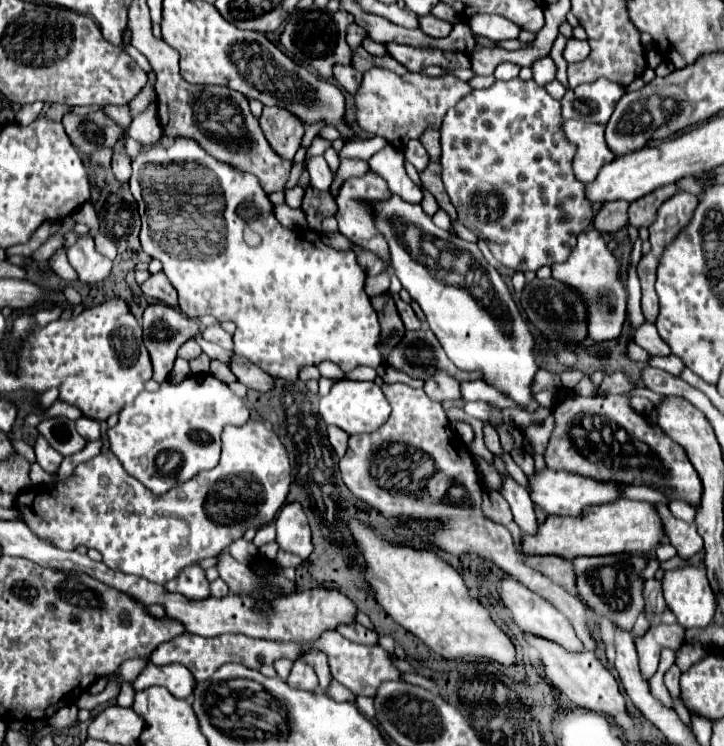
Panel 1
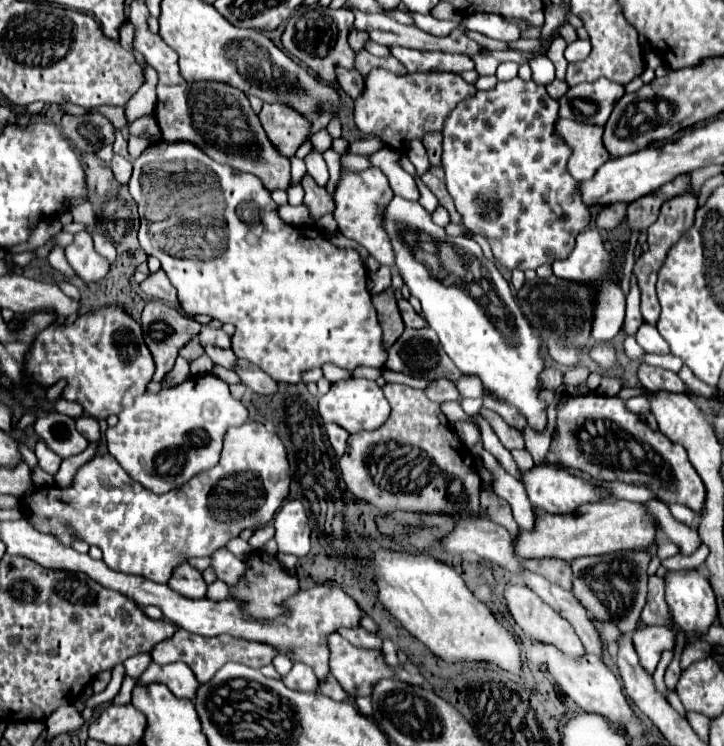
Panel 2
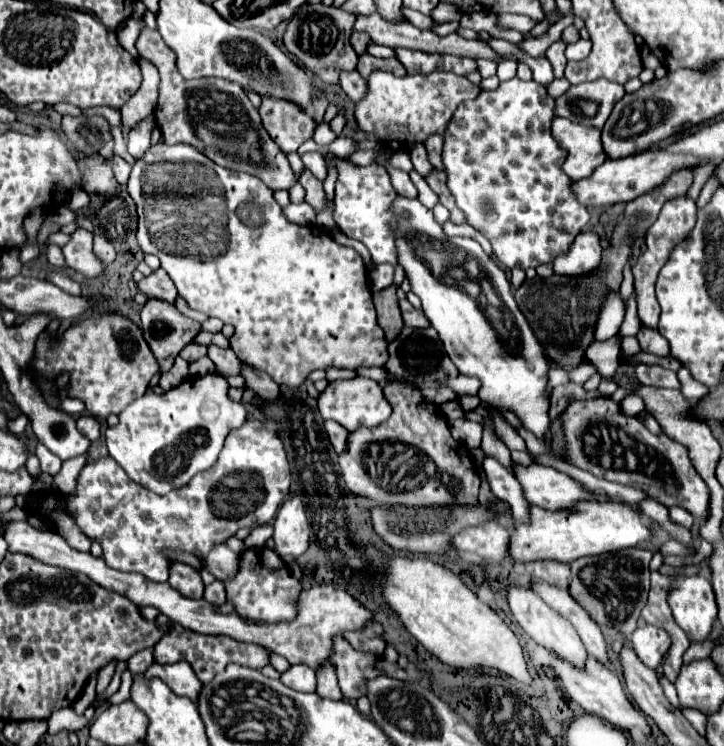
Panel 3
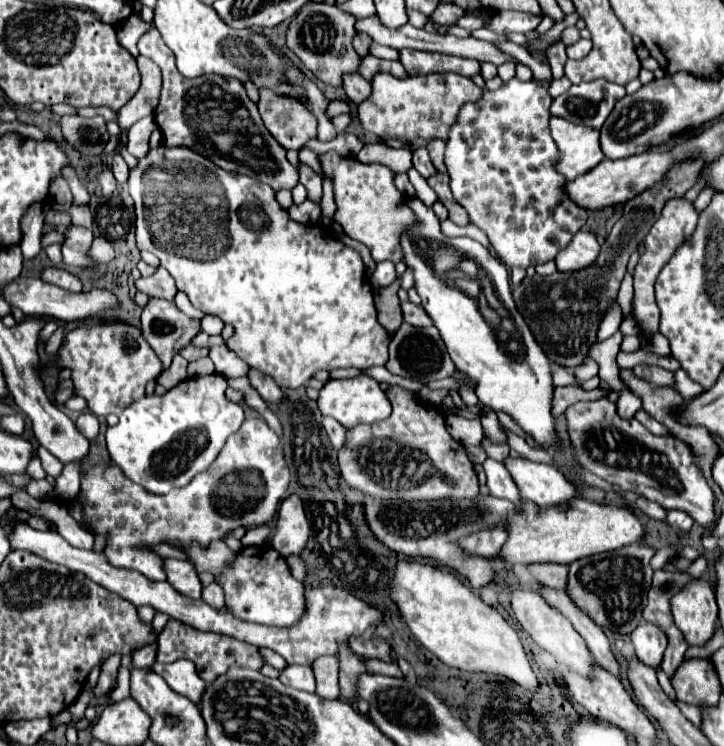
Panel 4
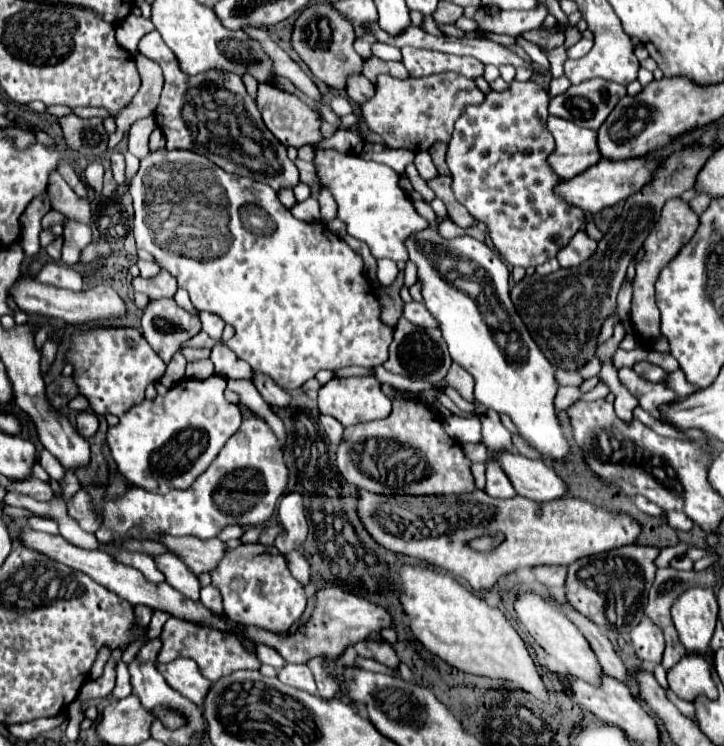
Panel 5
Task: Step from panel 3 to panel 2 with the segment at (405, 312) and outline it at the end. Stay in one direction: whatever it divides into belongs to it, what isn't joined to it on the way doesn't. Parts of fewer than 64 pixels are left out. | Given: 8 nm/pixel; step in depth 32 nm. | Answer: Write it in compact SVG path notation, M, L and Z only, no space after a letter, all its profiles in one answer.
M400 302L398 308L400 308L400 314L402 314L402 318L404 318L406 328L424 328L424 326L428 326L428 322L424 320L424 316L420 316L410 304Z

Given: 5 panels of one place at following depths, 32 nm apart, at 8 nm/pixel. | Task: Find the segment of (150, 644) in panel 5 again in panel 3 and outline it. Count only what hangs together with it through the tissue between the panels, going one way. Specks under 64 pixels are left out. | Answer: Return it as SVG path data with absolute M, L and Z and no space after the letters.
M150 648L150 650L140 650L138 654L134 654L134 656L128 658L128 670L130 670L132 674L144 672L152 662L154 662L154 648Z

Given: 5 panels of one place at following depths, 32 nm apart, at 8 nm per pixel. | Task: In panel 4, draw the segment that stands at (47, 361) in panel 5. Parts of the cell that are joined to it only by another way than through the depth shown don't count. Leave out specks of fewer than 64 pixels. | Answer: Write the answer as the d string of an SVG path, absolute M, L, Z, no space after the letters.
M66 323L58 327L52 336L46 340L46 344L44 344L44 352L46 352L48 356L54 356L54 354L60 350L60 346L64 338L65 325Z

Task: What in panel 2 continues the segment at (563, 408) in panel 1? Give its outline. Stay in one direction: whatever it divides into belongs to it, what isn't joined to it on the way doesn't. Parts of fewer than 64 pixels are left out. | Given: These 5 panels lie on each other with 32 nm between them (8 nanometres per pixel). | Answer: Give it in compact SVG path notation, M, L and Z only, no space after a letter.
M570 396L558 412L558 436L546 458L550 464L578 468L594 478L644 486L658 500L684 504L696 514L700 514L706 504L706 486L690 464L686 448L662 432L652 432L640 416L624 408L624 400L614 396Z

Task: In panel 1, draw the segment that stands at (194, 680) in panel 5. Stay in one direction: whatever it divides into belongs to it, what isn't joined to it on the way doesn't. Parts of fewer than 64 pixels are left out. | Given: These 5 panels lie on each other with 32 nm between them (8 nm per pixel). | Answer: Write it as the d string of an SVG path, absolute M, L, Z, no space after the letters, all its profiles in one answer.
M152 662L144 668L144 672L134 680L134 690L144 690L148 686L164 686L176 698L188 698L194 692L194 676L182 664L166 664L154 666Z

